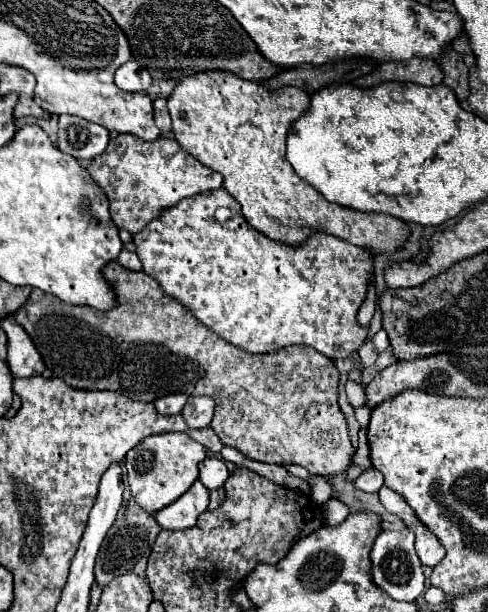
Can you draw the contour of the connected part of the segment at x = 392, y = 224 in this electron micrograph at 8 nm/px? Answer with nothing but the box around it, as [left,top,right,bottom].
[167,71,411,255]

